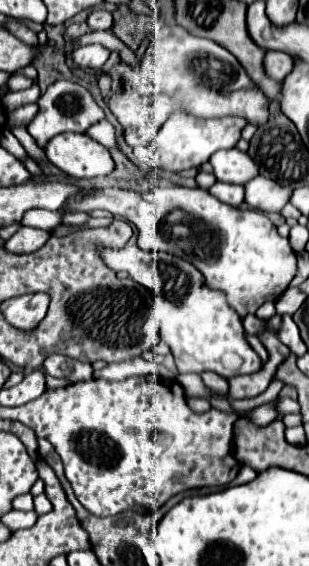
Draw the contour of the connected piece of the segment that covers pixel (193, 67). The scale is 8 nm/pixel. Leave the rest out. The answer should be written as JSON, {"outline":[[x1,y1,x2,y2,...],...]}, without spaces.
{"outline":[[178,24,154,32,138,68,120,62,112,72,114,78,124,80,128,86,126,92,118,90,118,94,108,100,110,112,124,128,124,140,128,146,150,142,162,122,166,122,176,108,186,108,202,118,240,116,252,126,262,126,270,116,270,100,252,84,240,62,230,52,208,38,194,36]]}

